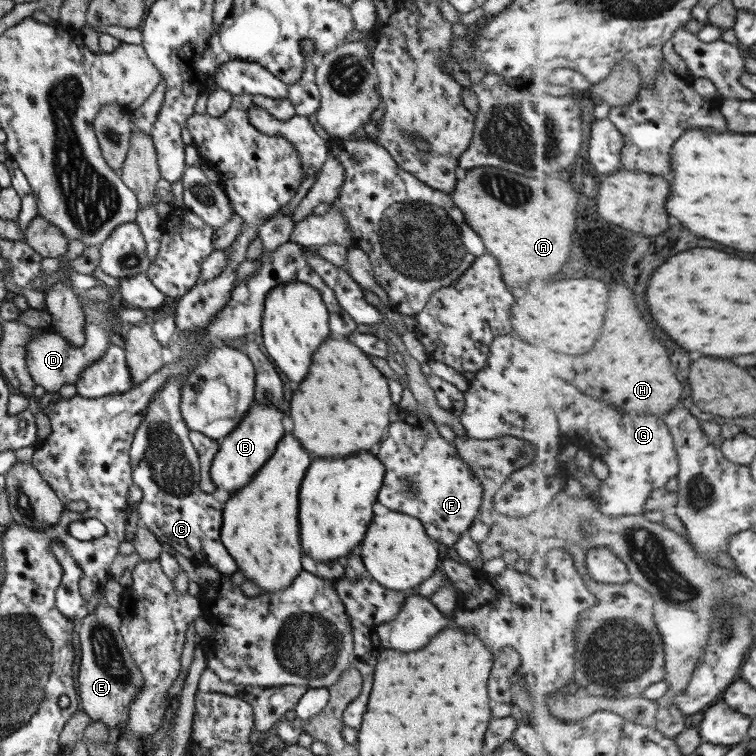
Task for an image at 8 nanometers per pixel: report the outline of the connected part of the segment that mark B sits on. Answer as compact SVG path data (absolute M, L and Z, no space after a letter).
M253 400L242 419L218 441L218 449L214 454L209 474L216 489L223 488L229 495L247 484L248 480L265 464L267 456L275 450L275 444L283 436L281 428L281 412L271 405L261 404Z

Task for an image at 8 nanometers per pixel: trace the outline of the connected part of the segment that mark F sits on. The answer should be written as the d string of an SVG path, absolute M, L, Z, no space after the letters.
M418 404L416 410L408 412L415 416L415 423L412 424L413 415L390 422L387 438L375 455L384 466L377 500L393 512L419 520L427 536L443 546L453 547L478 514L482 488L469 467L457 458L452 442L439 436L437 424L431 421L427 412Z

